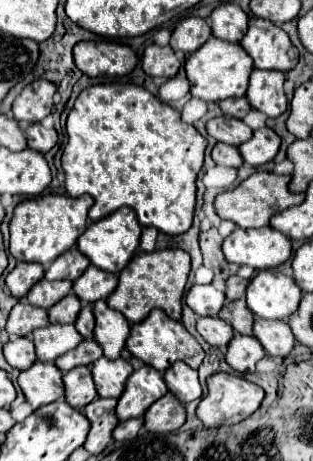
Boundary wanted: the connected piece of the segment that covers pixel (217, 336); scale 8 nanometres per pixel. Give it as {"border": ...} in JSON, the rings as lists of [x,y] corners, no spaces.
{"border":[[[200,317],[196,329],[202,335],[202,339],[212,347],[224,347],[234,337],[232,327],[218,317]]]}

